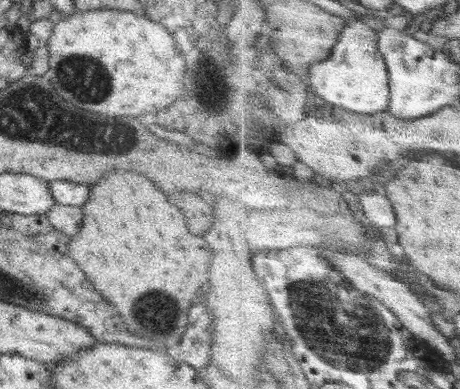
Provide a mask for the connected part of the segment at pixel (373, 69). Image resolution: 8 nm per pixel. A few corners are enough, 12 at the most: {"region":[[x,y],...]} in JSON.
{"region":[[347,25],[304,78],[359,114],[388,111],[390,68],[374,27]]}

